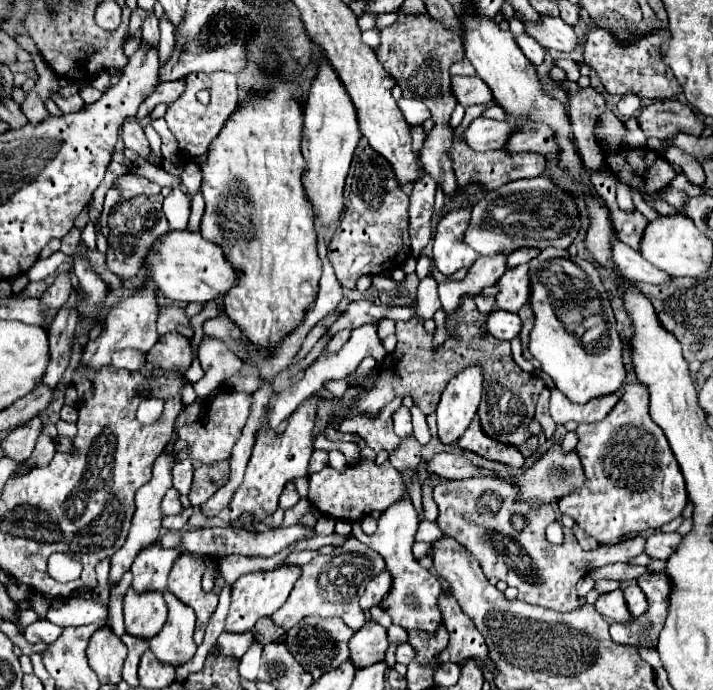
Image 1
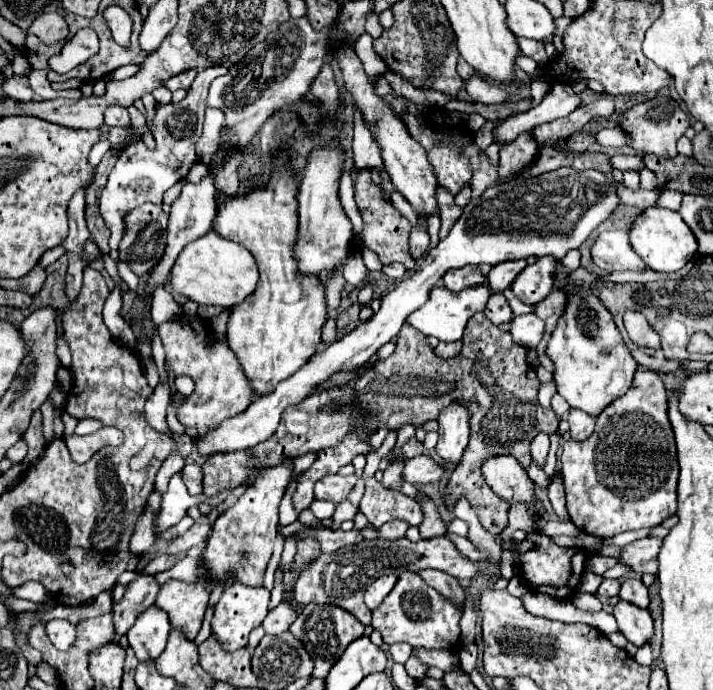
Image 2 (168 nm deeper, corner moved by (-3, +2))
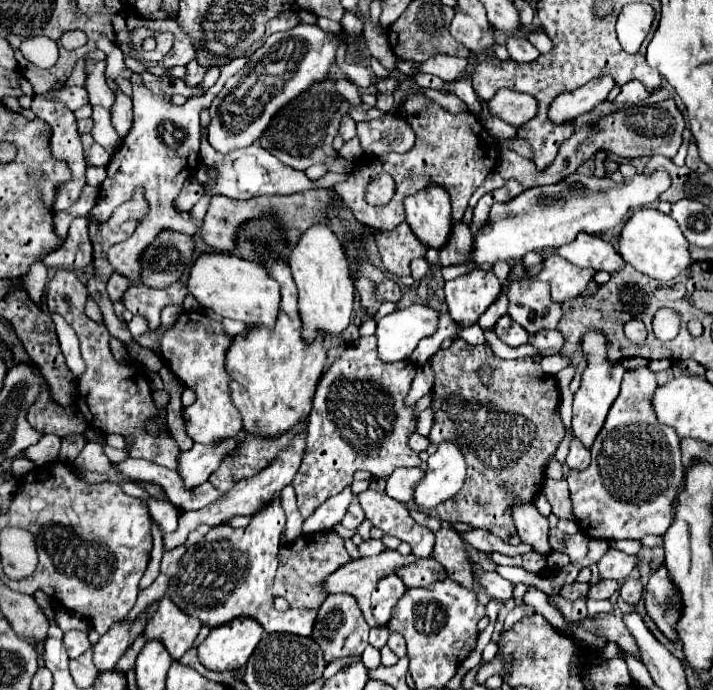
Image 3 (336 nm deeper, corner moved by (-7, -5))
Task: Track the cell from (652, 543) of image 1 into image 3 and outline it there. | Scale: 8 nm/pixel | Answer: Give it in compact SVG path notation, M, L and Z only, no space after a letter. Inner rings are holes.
M609 549L609 551L597 561L597 567L599 567L599 575L601 575L603 579L623 581L623 579L627 579L629 573L637 567L637 557L625 555L623 551L617 551L617 549Z

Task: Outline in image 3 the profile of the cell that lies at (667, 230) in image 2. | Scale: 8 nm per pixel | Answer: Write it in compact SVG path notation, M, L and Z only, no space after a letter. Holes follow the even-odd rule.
M651 207L639 209L627 219L619 235L619 255L623 257L625 263L633 265L643 275L659 279L659 281L675 279L691 263L689 243L679 231L679 225L675 223L675 219Z

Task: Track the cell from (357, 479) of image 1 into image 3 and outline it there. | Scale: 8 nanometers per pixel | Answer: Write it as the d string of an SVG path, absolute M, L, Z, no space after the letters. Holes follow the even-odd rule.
M369 489L360 493L358 499L373 527L379 527L383 533L395 535L397 539L409 543L411 555L421 559L431 557L435 535L429 529L417 525L403 503L395 503L395 499L385 492Z

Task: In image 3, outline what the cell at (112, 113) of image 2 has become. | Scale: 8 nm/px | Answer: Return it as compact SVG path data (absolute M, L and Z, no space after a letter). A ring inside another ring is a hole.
M85 59L85 89L89 93L91 105L101 105L105 109L111 109L115 97L111 87L107 85L105 67L107 67L105 61Z

